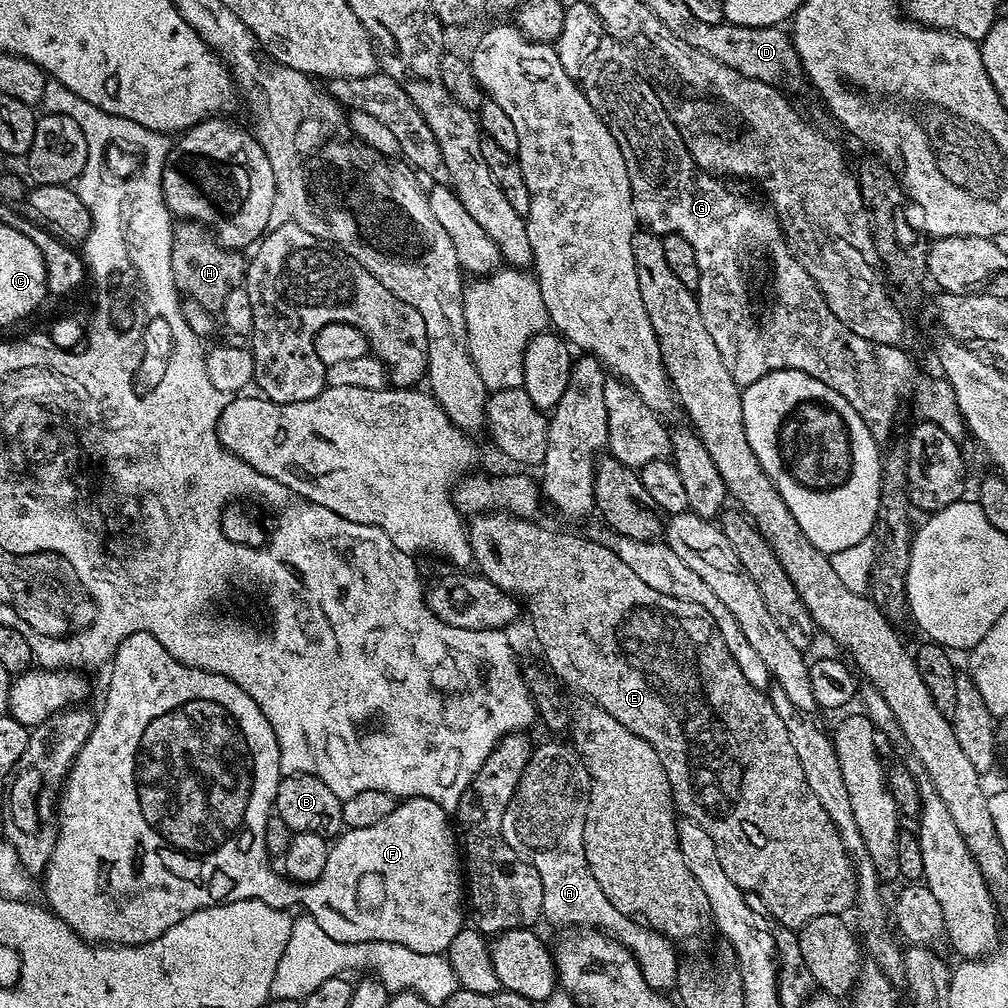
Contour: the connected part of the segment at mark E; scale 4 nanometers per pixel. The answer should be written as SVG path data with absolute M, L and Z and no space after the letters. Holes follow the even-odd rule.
M482 512L467 521L468 541L475 567L479 575L486 577L494 586L503 592L511 592L526 605L526 612L532 615L532 632L540 643L540 652L549 668L564 684L569 684L576 692L581 692L585 701L596 704L610 718L616 718L630 730L630 734L638 734L654 746L654 754L662 758L662 770L666 770L666 778L672 787L672 803L676 805L681 817L693 820L710 838L714 838L714 846L718 850L718 862L722 862L722 870L730 882L738 885L744 893L753 892L762 898L767 915L775 923L787 928L798 930L810 922L810 918L822 918L822 914L839 916L847 913L856 902L856 874L848 853L842 850L842 838L830 822L830 814L822 810L822 802L814 798L814 790L806 786L806 778L802 774L802 765L798 763L798 754L794 754L794 742L790 738L790 730L778 718L778 710L774 710L771 699L761 689L750 686L746 678L742 678L742 670L738 670L738 662L726 655L718 633L702 606L694 602L686 602L682 598L674 598L670 594L662 594L662 590L653 590L646 586L618 554L607 543L599 544L596 540L587 540L584 536L571 536L568 532L555 532L552 528L543 528L532 518L509 516L508 513ZM724 708L724 724L696 724L696 720L712 720Z

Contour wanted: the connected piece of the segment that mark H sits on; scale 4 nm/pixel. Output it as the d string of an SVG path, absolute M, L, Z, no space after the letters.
M181 219L172 230L172 272L177 293L191 303L215 313L223 309L230 290L244 283L246 260L239 251L223 248L210 228L195 220Z

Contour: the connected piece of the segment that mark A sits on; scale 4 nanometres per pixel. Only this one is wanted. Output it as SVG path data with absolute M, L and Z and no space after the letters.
M567 743L544 744L535 749L528 765L522 770L518 786L506 806L506 814L502 814L502 834L504 841L519 856L524 857L528 863L538 870L538 878L542 878L542 902L544 903L543 919L552 924L561 924L568 928L571 924L577 924L580 930L603 930L607 935L617 939L633 956L636 957L636 965L642 970L646 982L657 990L675 989L677 945L667 936L661 936L659 932L652 931L643 923L637 922L633 917L619 912L602 894L602 886L594 882L594 874L590 874L586 862L586 850L584 849L584 823L586 822L586 806L588 805L588 791L592 789L592 779L588 777L588 768L584 761Z

